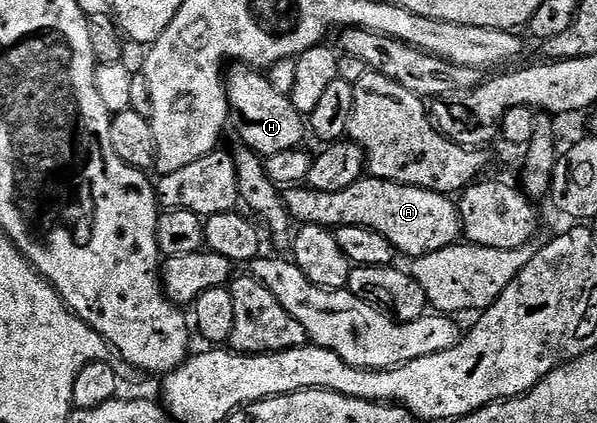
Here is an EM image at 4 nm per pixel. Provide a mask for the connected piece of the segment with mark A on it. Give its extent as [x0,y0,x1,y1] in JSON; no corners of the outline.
[283,178,465,258]

